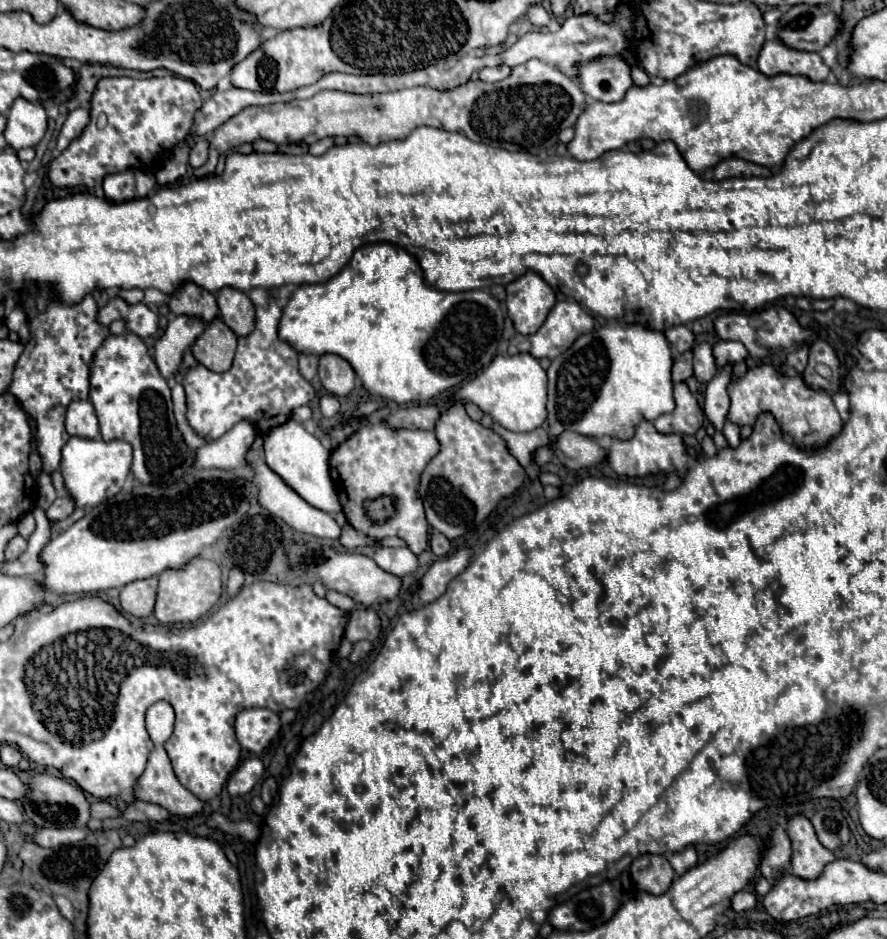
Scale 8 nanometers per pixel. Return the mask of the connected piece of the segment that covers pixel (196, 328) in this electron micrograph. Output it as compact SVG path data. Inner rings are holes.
M178 315L168 323L164 335L158 337L154 343L154 361L162 377L166 379L174 377L174 373L182 365L184 353L192 349L192 345L202 333L204 333L204 323L196 317Z

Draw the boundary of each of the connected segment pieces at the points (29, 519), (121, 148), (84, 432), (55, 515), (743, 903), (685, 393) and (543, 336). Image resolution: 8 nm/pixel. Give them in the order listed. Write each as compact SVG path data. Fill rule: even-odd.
M28 513L28 515L22 515L20 519L18 519L18 533L24 537L24 539L28 539L30 535L32 535L32 531L36 529L36 521L34 521L34 517L32 517L32 513Z
M177 75L164 77L150 77L150 79L132 79L132 77L106 77L98 83L92 107L90 107L90 123L82 131L80 137L76 137L70 147L60 153L50 163L50 181L58 187L80 187L80 189L94 189L102 185L104 175L108 173L120 173L130 167L142 167L148 169L154 165L154 151L168 151L176 143L184 141L190 135L194 113L202 107L202 99L198 95L198 89L190 79ZM106 113L106 127L98 127L98 115Z
M74 401L68 405L66 431L72 437L84 437L84 439L98 439L100 437L96 411L90 401Z
M66 495L66 497L58 497L46 511L46 517L50 521L62 521L66 519L70 513L74 511L74 501Z
M740 891L740 893L736 893L736 895L732 897L732 909L734 909L736 913L754 909L756 903L758 903L758 899L756 899L756 895L754 895L752 891Z
M686 383L674 385L674 401L676 401L676 409L672 413L654 419L654 427L666 435L670 433L694 435L704 423L704 413L698 401L694 399L694 395L688 391Z
M560 301L550 311L544 325L528 337L532 357L554 359L564 353L576 337L594 331L594 317L586 313L576 301Z

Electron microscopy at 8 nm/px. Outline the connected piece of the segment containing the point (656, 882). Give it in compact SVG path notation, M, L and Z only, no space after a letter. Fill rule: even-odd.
M652 853L636 857L630 865L630 875L638 889L648 891L652 895L664 893L676 877L668 859L664 855L652 855Z

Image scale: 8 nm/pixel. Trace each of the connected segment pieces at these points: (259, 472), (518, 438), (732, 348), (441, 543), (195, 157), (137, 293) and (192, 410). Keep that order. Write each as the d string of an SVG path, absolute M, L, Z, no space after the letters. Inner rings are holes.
M256 433L256 439L254 443L250 445L248 453L246 453L246 461L248 465L252 467L254 471L254 479L252 483L256 485L258 489L258 503L266 509L266 511L272 511L272 515L284 519L292 529L300 531L300 533L308 533L308 535L314 535L314 537L322 537L322 539L338 539L340 537L340 527L336 525L334 517L330 513L324 513L316 507L312 507L310 503L306 503L292 487L288 487L284 483L284 479L280 479L280 475L276 475L264 461L262 457L262 435Z
M492 425L492 431L496 431L504 441L506 441L506 447L510 449L510 453L518 459L518 463L520 465L524 465L524 467L528 467L528 465L532 465L532 461L534 461L534 451L538 449L538 447L542 447L542 445L546 445L548 443L548 433L542 429L542 427L538 427L538 429L534 429L534 431L530 431L530 433L512 433L512 431L506 431L506 429L502 429L500 425Z
M718 341L714 345L712 353L714 353L714 359L716 359L718 371L722 371L724 365L734 365L734 363L744 361L746 355L748 355L746 347L738 341Z
M434 531L432 537L430 537L430 547L432 547L432 553L434 555L444 557L444 555L448 555L448 551L450 551L452 545L450 545L450 541L444 535L440 535L438 531Z
M198 137L192 151L190 151L190 165L200 167L208 159L208 137Z
M126 289L126 291L118 291L118 297L122 297L128 305L136 305L142 301L144 291L142 289Z
M270 301L268 309L256 307L256 329L248 337L238 339L238 351L230 371L214 373L204 365L188 371L184 379L188 421L200 435L216 439L232 429L238 419L248 419L256 431L266 433L286 423L294 407L306 405L314 397L312 385L298 371L298 353L278 339L280 315L282 311L274 301Z

